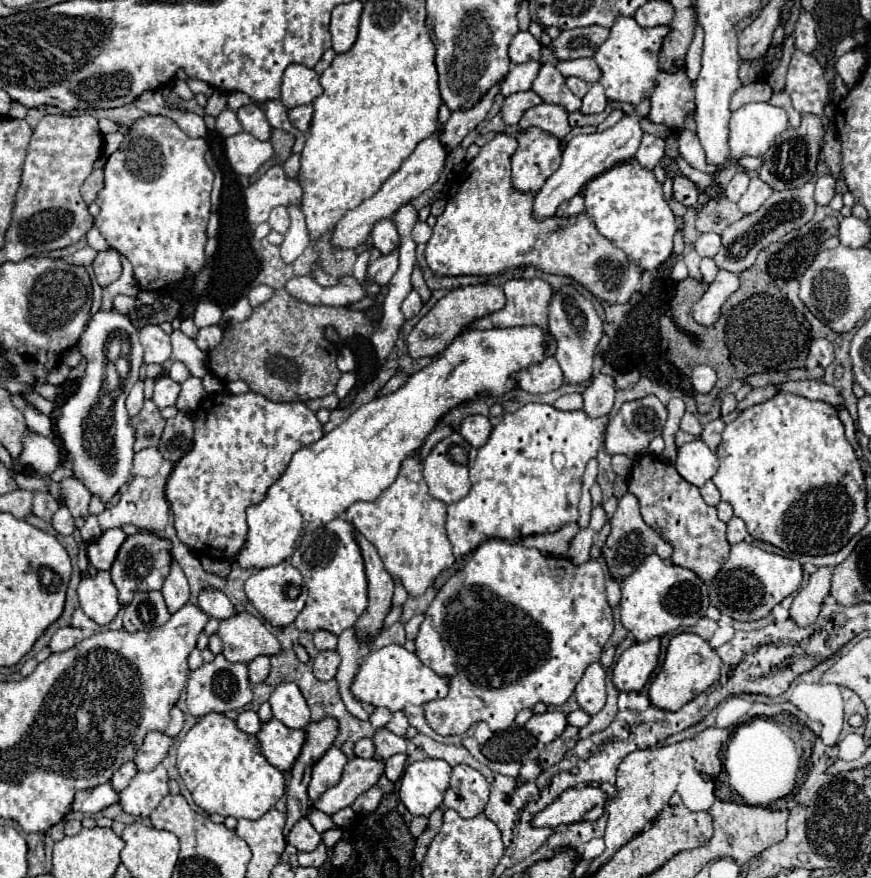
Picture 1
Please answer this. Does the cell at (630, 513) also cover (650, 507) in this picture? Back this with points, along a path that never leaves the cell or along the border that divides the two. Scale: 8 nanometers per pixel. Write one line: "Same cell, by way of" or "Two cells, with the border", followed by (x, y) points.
Two cells, with the border (628, 493), (633, 494), (638, 499), (640, 512), (646, 524), (654, 528), (658, 534), (662, 535), (666, 542), (672, 545), (673, 554), (670, 561)

